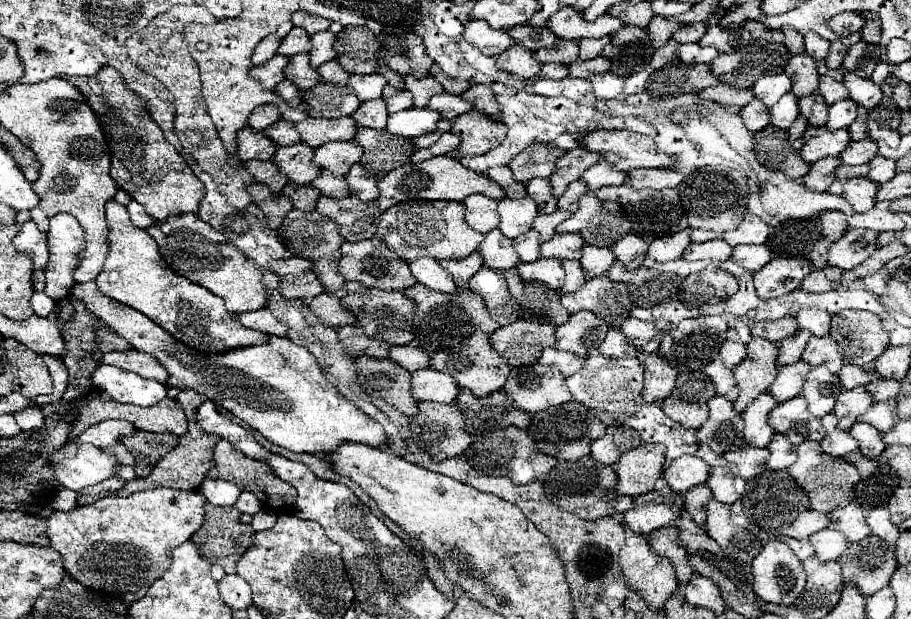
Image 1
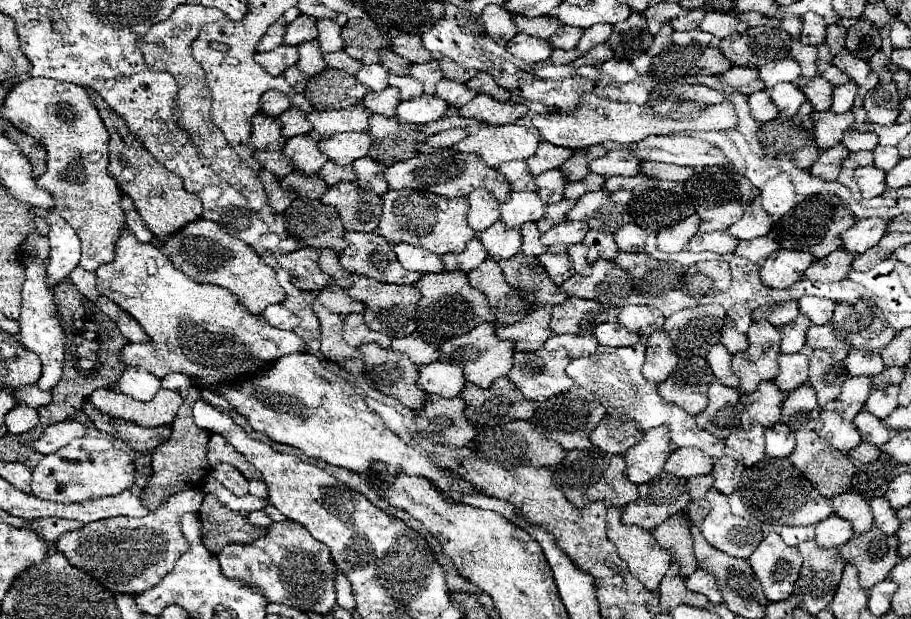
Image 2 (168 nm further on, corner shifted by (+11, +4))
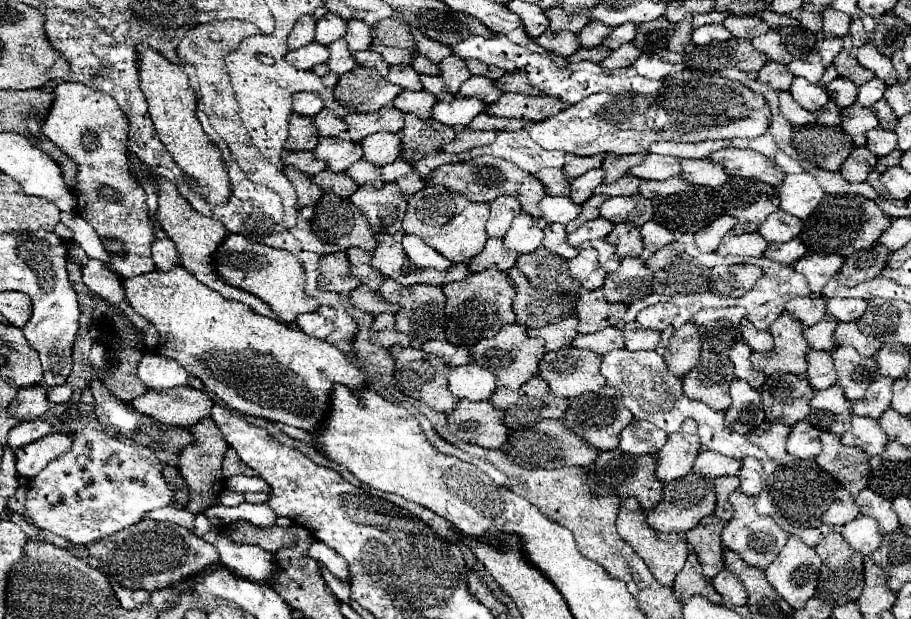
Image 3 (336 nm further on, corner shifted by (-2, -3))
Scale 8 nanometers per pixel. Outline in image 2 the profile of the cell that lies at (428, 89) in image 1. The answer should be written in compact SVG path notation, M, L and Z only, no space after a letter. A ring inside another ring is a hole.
M429 61L425 65L411 65L409 67L409 77L415 77L415 81L419 81L423 85L423 91L427 95L435 93L435 85L439 79L443 79L441 71L439 71L439 61Z

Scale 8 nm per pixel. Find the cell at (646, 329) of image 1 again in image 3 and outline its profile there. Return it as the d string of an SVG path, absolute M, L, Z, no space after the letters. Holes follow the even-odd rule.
M666 302L666 304L654 304L654 306L648 306L644 308L642 312L638 312L636 320L644 326L644 328L652 328L652 330L664 330L672 324L674 316L678 314L678 306L672 304L672 302Z

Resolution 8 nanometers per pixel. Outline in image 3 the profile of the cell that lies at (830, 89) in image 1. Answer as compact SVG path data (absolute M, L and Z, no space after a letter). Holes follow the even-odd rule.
M846 50L836 56L834 68L838 70L838 74L842 78L850 78L858 86L862 86L864 82L868 82L868 80L874 78L874 72L868 72L866 68L862 68L862 64L854 56L850 56L850 52L846 52Z

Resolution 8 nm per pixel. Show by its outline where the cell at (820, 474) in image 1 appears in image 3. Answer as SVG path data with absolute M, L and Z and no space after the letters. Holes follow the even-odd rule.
M822 432L820 442L824 450L816 458L818 466L830 472L852 496L858 496L858 492L868 484L868 454L856 446L842 444L840 436L830 432Z

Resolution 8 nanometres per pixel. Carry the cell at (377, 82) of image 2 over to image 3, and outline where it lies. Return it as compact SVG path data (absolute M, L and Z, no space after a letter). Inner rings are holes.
M400 64L400 66L390 66L390 72L388 72L388 80L392 84L398 84L402 86L404 90L422 90L422 84L420 84L420 74L410 66L410 64Z

